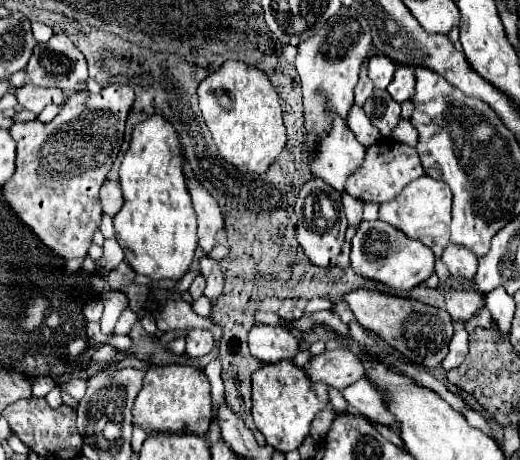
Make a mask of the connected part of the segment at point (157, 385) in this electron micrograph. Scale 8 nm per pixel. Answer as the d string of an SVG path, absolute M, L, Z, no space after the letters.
M165 366L165 368L149 368L143 376L143 388L139 390L133 404L133 426L143 428L147 434L195 434L205 436L213 418L211 404L211 386L203 372L193 366Z

